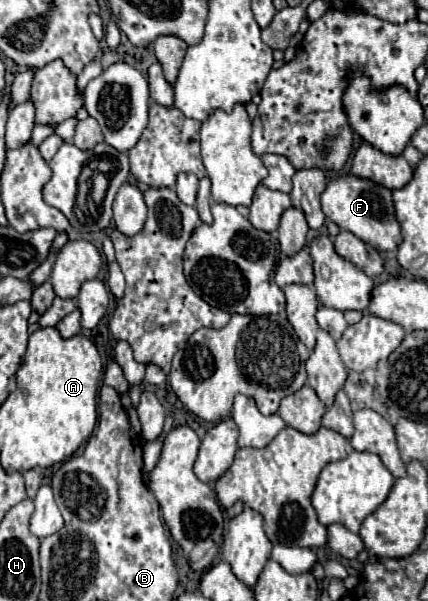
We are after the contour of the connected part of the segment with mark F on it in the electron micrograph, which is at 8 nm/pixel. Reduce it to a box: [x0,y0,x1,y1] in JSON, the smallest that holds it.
[321,174,401,252]

